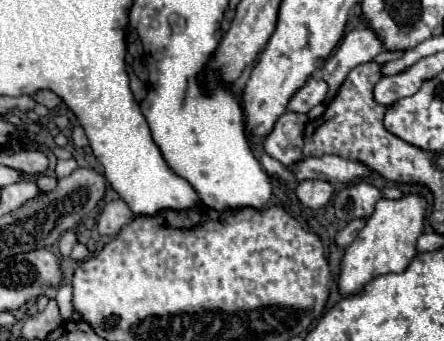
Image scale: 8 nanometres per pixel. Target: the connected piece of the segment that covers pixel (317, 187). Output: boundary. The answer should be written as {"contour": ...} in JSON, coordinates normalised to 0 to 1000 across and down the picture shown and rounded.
{"contour":[[[676,531],[667,548],[667,578],[680,601],[698,613],[721,613],[739,595],[748,560],[748,543],[734,531]]]}

